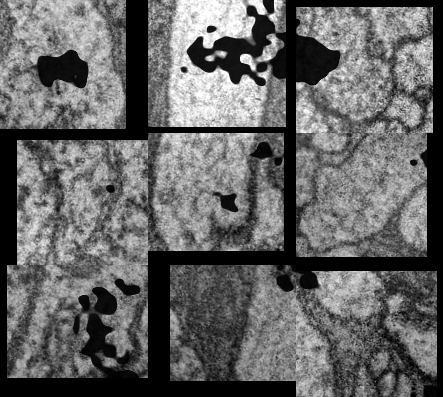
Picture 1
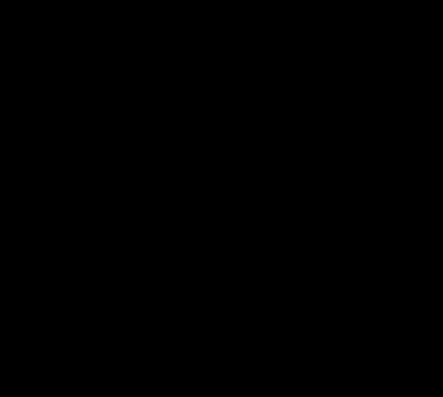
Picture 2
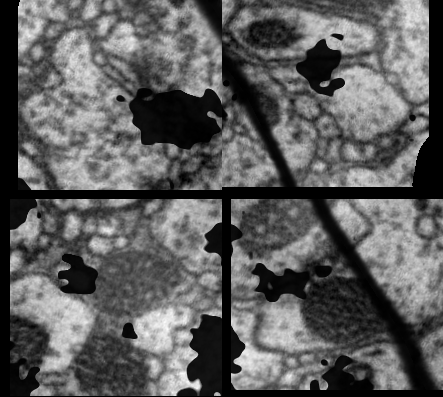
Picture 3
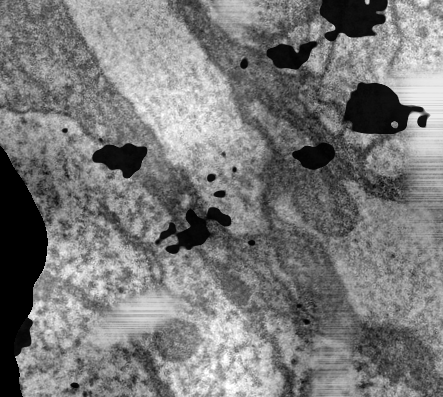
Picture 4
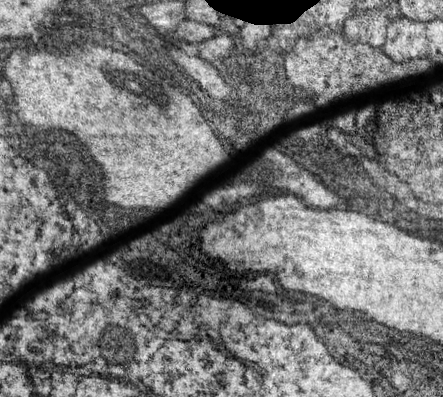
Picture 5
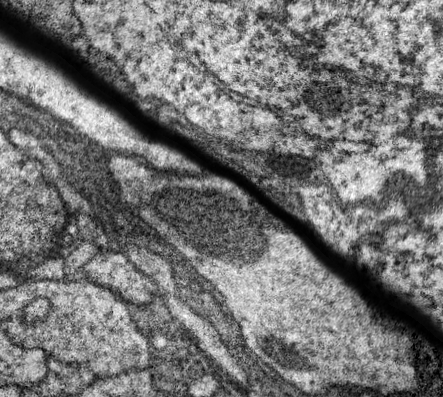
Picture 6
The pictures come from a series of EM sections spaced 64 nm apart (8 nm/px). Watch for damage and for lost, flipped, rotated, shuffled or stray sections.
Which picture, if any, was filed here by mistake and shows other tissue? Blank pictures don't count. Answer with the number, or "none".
3

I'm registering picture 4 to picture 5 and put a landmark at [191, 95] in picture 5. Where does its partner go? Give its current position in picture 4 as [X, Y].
[433, 204]

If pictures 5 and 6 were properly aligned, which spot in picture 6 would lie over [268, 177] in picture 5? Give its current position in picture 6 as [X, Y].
[174, 200]

